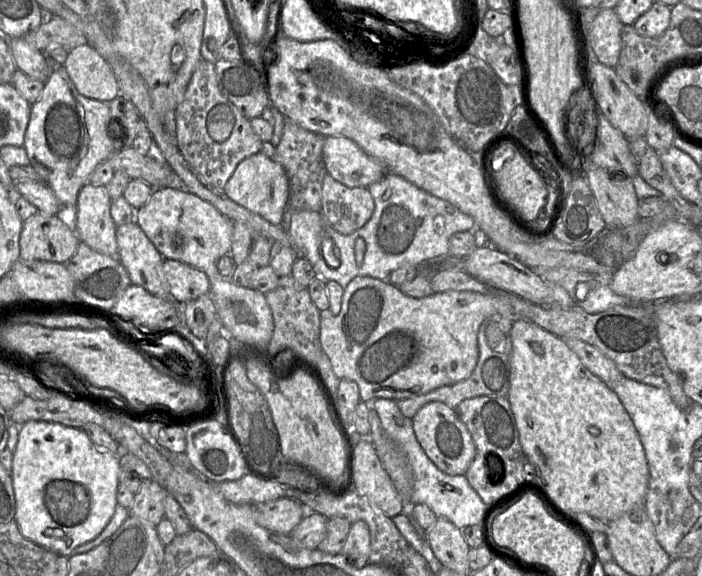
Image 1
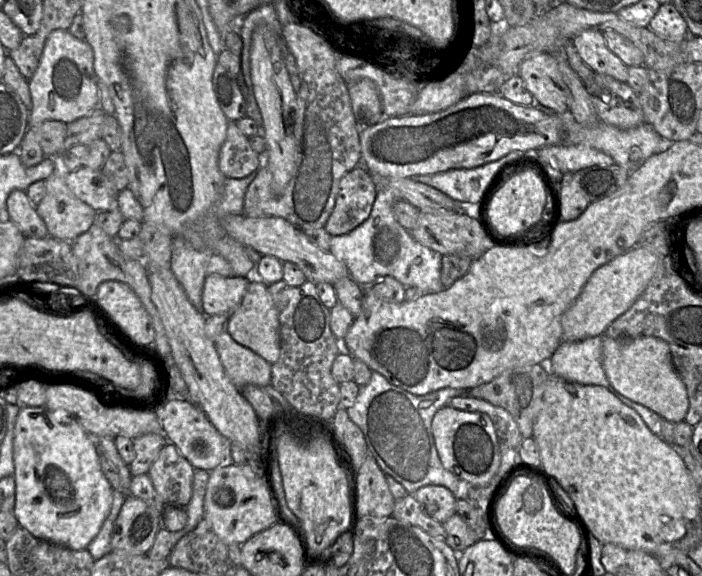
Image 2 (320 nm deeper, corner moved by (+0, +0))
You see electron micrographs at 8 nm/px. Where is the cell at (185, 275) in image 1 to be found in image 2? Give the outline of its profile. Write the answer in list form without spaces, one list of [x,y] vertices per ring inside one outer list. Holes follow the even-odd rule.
[[[207,275],[202,291],[204,315],[230,315],[240,305],[251,280],[245,276]]]

